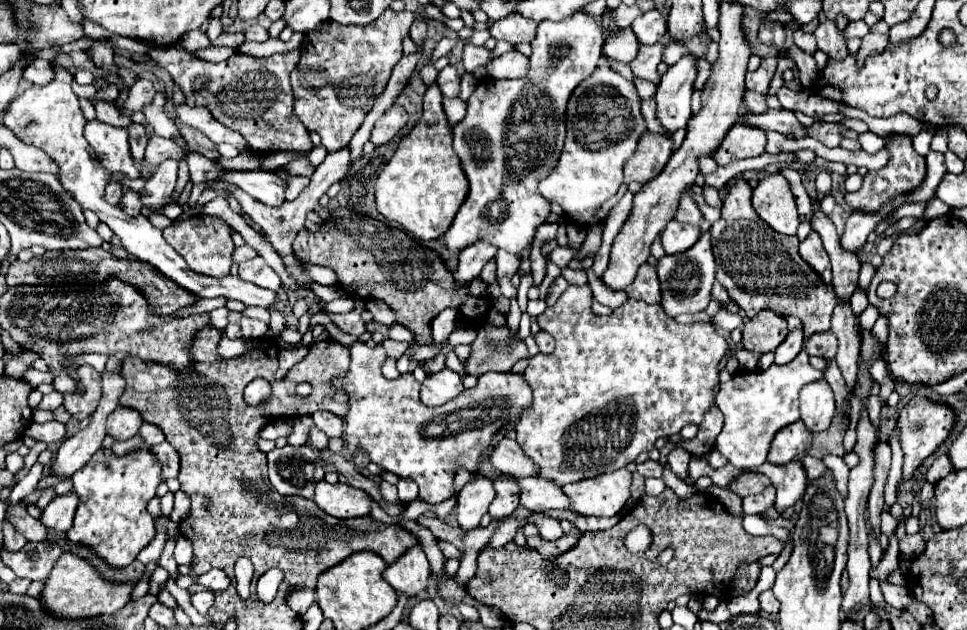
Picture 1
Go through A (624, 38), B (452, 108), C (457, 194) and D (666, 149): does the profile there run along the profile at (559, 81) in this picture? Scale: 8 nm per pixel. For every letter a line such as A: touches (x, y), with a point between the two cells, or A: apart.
A: touches (602, 47)
B: touches (463, 116)
C: touches (464, 174)
D: apart

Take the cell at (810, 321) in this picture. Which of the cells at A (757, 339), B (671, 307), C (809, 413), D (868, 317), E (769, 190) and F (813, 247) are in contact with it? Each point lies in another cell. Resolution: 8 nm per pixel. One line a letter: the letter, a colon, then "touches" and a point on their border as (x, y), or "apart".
A: touches (768, 310)
B: touches (713, 254)
C: apart
D: apart
E: touches (764, 221)
F: touches (811, 265)

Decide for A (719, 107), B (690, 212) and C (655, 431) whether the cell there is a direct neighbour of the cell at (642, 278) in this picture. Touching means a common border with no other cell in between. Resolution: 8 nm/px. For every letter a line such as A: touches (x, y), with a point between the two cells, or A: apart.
A: touches (635, 276)
B: apart
C: touches (644, 301)

